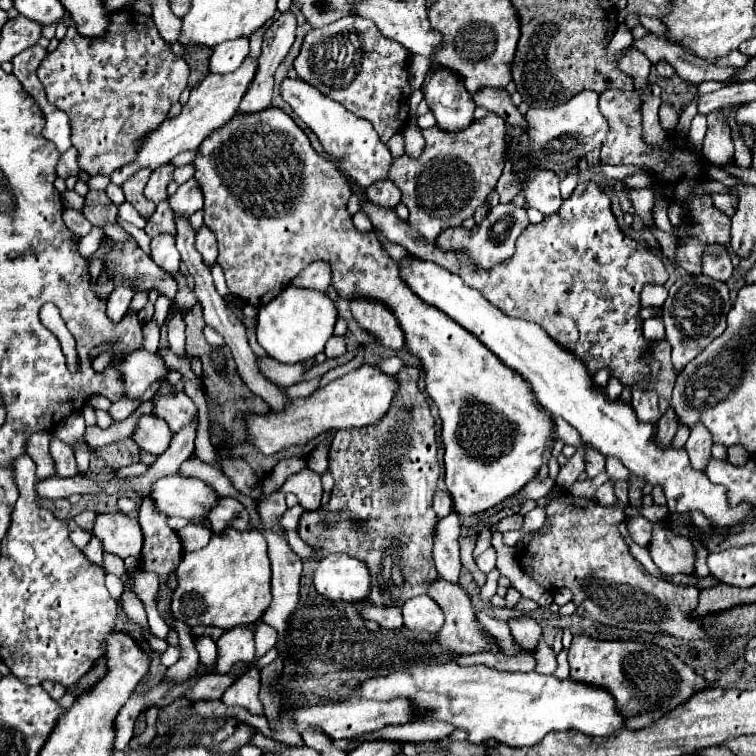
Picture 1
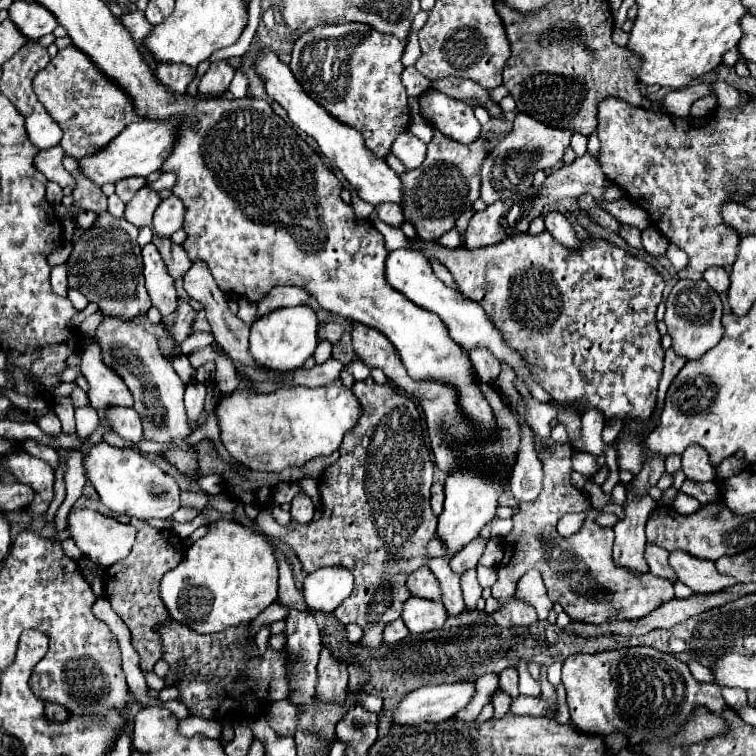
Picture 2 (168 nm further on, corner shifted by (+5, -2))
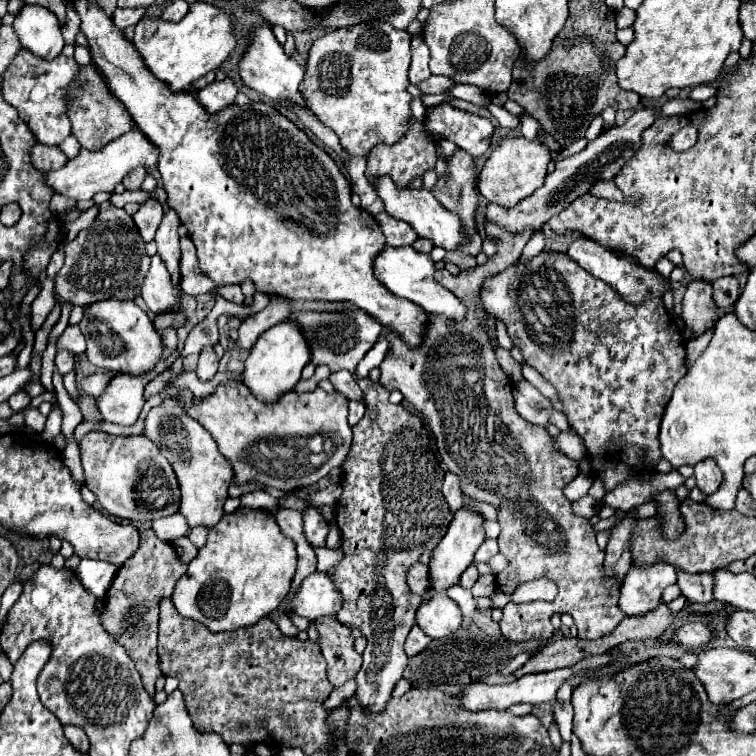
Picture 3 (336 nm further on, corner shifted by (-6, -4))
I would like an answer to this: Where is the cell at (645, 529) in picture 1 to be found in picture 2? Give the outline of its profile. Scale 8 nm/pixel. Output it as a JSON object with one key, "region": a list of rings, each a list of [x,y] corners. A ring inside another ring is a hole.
{"region":[[[649,544],[647,550],[645,550],[645,558],[647,558],[647,564],[649,564],[649,572],[653,576],[659,576],[659,578],[677,582],[677,574],[669,566],[669,552],[667,550]]]}

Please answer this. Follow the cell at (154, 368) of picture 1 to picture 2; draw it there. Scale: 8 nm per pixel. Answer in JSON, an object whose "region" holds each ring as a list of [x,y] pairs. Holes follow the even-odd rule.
{"region":[[[87,346],[81,366],[89,384],[87,398],[95,410],[103,410],[107,406],[133,407],[134,400],[129,388],[117,374],[113,374],[109,366],[101,362],[101,350],[97,346]]]}

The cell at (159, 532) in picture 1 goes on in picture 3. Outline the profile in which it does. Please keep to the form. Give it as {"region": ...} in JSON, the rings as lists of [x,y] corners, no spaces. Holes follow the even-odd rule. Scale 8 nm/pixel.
{"region":[[[152,530],[140,534],[138,552],[124,562],[118,570],[112,586],[106,592],[106,612],[102,614],[102,626],[114,634],[114,638],[126,648],[130,658],[136,664],[136,670],[142,676],[144,688],[154,696],[154,684],[162,674],[160,658],[156,652],[158,636],[158,604],[162,598],[172,596],[176,580],[186,572],[186,564],[180,562],[178,552],[172,542],[160,540]]]}

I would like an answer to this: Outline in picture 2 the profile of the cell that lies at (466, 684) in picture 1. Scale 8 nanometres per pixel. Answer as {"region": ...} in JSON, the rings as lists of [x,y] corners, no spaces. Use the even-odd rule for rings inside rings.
{"region":[[[517,696],[511,702],[511,714],[517,716],[547,716],[549,708],[543,698],[529,698],[529,696]]]}

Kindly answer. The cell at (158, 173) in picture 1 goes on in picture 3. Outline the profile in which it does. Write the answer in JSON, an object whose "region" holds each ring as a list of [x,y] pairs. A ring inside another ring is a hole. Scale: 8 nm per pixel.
{"region":[[[150,198],[146,200],[144,204],[140,204],[140,210],[134,214],[134,222],[144,238],[144,242],[150,242],[160,226],[160,220],[162,220],[162,214],[164,214],[164,208],[158,200]]]}

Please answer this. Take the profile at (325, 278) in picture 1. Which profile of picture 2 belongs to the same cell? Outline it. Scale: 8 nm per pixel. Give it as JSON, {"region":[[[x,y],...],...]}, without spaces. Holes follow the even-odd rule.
{"region":[[[277,286],[273,288],[259,304],[257,304],[257,318],[289,306],[299,306],[309,298],[309,294],[303,288],[297,286]]]}

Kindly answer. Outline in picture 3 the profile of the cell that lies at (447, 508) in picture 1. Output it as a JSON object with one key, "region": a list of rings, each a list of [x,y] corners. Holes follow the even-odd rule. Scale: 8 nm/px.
{"region":[[[446,472],[444,486],[442,486],[442,494],[444,494],[446,502],[450,504],[450,510],[452,510],[452,512],[456,512],[456,510],[462,506],[464,494],[462,494],[462,490],[460,490],[460,480],[458,480],[456,474]]]}

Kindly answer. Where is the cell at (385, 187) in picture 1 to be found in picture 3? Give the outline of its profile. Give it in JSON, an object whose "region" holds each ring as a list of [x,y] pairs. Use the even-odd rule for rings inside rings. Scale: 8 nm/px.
{"region":[[[386,212],[378,214],[376,220],[378,220],[378,224],[380,224],[380,228],[382,228],[384,236],[386,236],[386,244],[388,246],[408,246],[418,238],[414,228],[408,222],[394,220]]]}

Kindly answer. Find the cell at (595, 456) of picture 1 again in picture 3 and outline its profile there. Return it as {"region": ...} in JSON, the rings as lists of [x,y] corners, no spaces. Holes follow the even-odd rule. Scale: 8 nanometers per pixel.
{"region":[[[524,364],[522,366],[522,374],[524,374],[524,378],[532,384],[532,386],[536,386],[552,404],[554,404],[554,408],[558,410],[558,412],[562,412],[562,404],[560,404],[560,400],[558,400],[558,394],[556,394],[556,390],[534,370],[534,368],[530,368],[528,364]]]}

